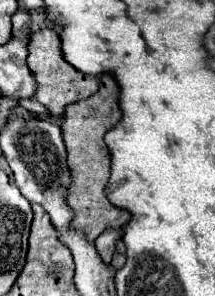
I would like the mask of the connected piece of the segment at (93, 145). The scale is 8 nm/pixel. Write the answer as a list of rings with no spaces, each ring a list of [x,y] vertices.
[[[102,74],[100,90],[84,102],[70,104],[64,112],[64,120],[60,126],[68,152],[68,168],[72,174],[72,182],[66,194],[66,202],[74,212],[70,228],[88,236],[90,242],[94,242],[106,228],[122,228],[130,220],[124,210],[112,208],[112,204],[108,204],[106,196],[102,194],[110,176],[110,154],[104,144],[104,134],[120,120],[120,116],[122,114],[118,108],[118,84],[110,74]]]

